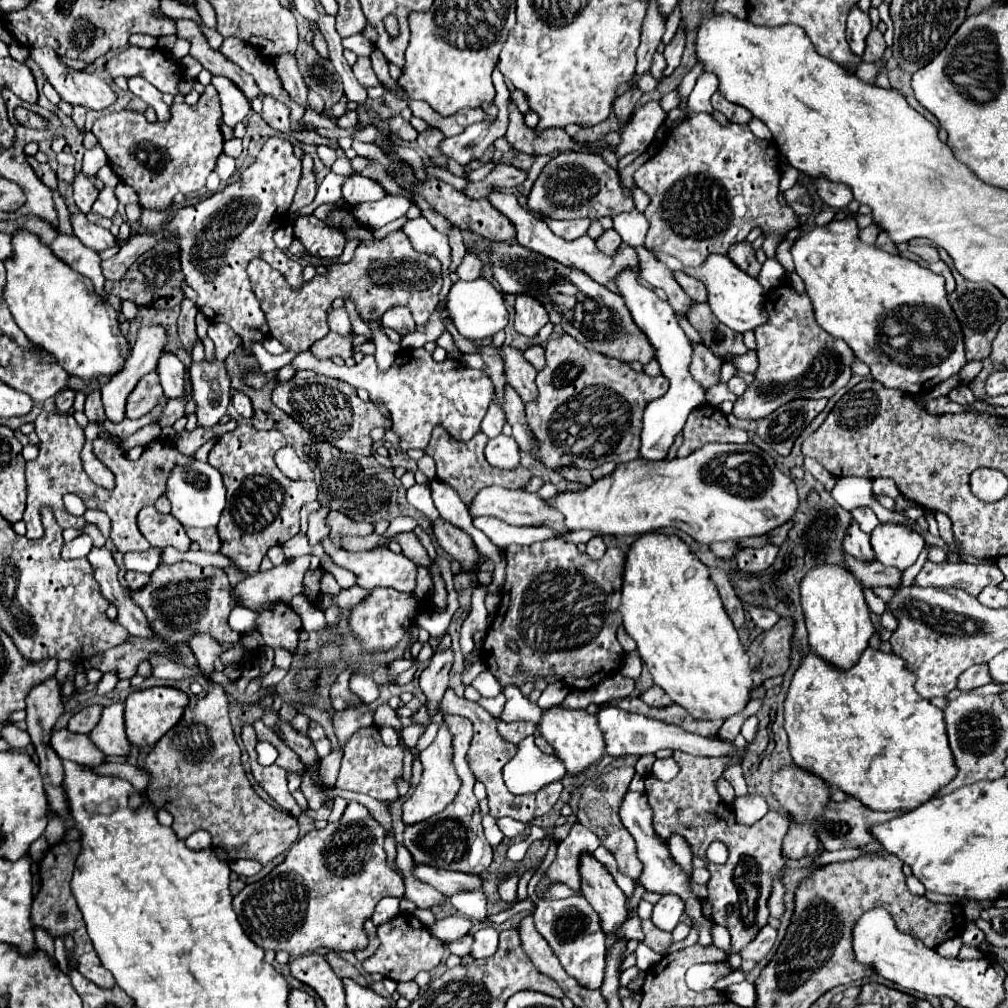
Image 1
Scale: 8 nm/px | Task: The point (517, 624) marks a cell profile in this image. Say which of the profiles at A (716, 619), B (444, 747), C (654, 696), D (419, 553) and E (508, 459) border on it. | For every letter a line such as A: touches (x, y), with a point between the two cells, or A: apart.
A: touches (621, 588)
B: apart
C: apart
D: apart
E: apart

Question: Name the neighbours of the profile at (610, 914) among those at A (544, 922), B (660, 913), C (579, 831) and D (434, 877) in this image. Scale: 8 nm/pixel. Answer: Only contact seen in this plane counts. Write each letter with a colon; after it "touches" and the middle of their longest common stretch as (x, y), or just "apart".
A: touches (597, 915)
B: apart
C: touches (579, 865)
D: apart

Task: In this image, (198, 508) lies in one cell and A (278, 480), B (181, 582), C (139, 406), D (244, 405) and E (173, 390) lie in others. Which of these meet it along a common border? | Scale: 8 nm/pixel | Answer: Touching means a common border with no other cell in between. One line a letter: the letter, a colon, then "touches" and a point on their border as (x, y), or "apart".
A: touches (224, 487)
B: apart
C: apart
D: apart
E: apart

